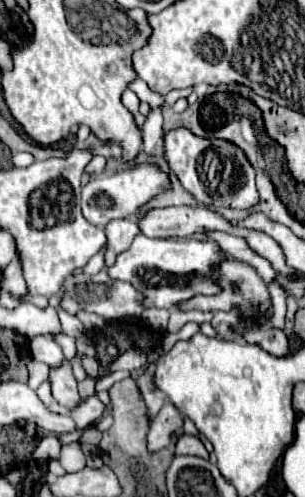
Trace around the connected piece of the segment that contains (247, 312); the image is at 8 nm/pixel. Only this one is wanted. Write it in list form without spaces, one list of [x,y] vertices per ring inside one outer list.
[[[226,256],[224,262],[220,262],[216,266],[216,272],[214,276],[218,278],[218,284],[220,284],[220,292],[214,294],[214,296],[192,296],[184,302],[178,302],[176,308],[178,310],[202,310],[202,312],[216,312],[216,310],[232,310],[236,308],[240,318],[242,320],[252,320],[256,328],[264,328],[270,318],[272,318],[272,298],[270,298],[270,292],[264,284],[264,280],[258,276],[258,272],[246,264],[246,262],[240,262],[240,260],[234,260],[230,256]]]

